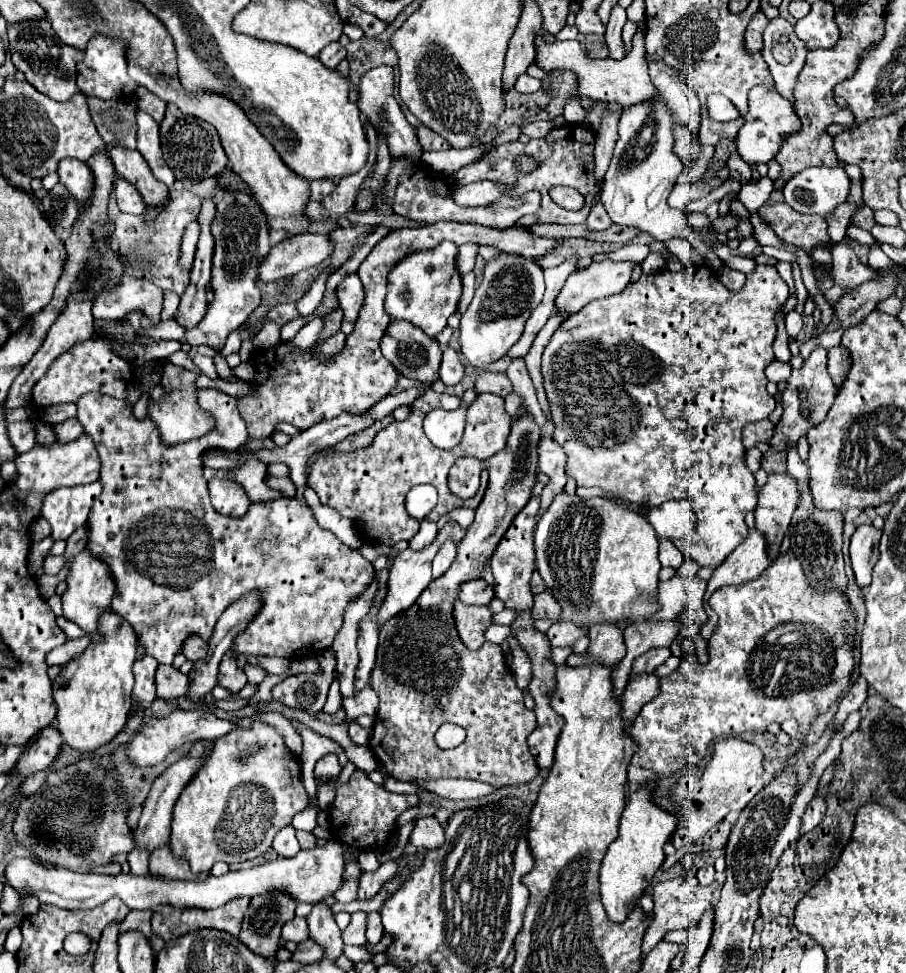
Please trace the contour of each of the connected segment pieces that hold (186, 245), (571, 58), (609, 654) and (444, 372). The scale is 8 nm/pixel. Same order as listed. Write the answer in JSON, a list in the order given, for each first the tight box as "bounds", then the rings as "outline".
[{"bounds":[180,223,200,269],"outline":[[[192,223],[186,231],[184,231],[184,239],[182,239],[182,259],[180,265],[190,269],[192,261],[194,261],[194,251],[196,251],[196,243],[198,243],[198,235],[200,235],[200,227],[198,223]]]},{"bounds":[534,31,658,124],"outline":[[[636,31],[634,39],[632,39],[632,51],[624,57],[624,59],[590,59],[578,41],[554,41],[554,43],[546,43],[540,37],[536,37],[534,45],[536,45],[536,59],[534,59],[534,65],[538,69],[542,69],[545,72],[556,71],[556,69],[570,69],[578,75],[580,79],[580,95],[576,99],[569,100],[564,107],[563,116],[569,123],[582,124],[586,112],[583,110],[580,104],[582,95],[586,97],[592,97],[592,99],[600,99],[600,101],[618,101],[622,107],[630,107],[634,103],[640,103],[640,101],[648,101],[648,99],[654,99],[658,89],[652,85],[650,77],[648,77],[648,71],[646,71],[646,53],[644,53],[644,35],[646,31]]]},{"bounds":[590,623,626,665],"outline":[[[598,623],[590,627],[590,659],[604,661],[604,665],[616,665],[626,655],[624,635],[618,625]]]},{"bounds":[440,347,464,385],"outline":[[[448,347],[444,351],[444,359],[442,359],[442,367],[440,367],[440,381],[444,385],[456,385],[460,383],[460,379],[464,377],[464,365],[458,357],[458,353]]]}]

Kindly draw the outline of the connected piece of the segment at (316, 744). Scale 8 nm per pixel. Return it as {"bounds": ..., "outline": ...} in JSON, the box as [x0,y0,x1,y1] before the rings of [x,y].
{"bounds":[292,721,344,797],"outline":[[[292,721],[292,725],[296,727],[296,731],[300,733],[300,737],[304,741],[304,749],[302,749],[302,755],[300,755],[302,781],[304,781],[304,787],[306,787],[308,795],[314,797],[314,793],[316,793],[316,777],[314,777],[314,765],[316,765],[316,761],[320,757],[328,755],[328,753],[340,755],[344,749],[336,741],[332,741],[330,737],[322,737],[318,733],[314,733],[310,727],[306,727],[300,721]]]}

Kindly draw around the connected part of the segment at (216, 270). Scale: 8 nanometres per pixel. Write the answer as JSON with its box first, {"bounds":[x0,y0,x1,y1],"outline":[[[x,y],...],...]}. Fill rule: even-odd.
{"bounds":[186,191,268,349],"outline":[[[224,191],[216,203],[216,219],[212,223],[214,235],[214,267],[212,267],[212,289],[214,301],[208,305],[204,319],[186,331],[186,341],[192,347],[210,345],[222,349],[226,337],[246,323],[248,315],[260,305],[260,291],[256,287],[260,261],[268,253],[268,223],[256,199],[244,193]]]}

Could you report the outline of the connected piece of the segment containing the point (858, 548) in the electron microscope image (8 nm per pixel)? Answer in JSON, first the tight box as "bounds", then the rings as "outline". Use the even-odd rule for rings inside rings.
{"bounds":[850,525,882,587],"outline":[[[858,525],[850,541],[850,561],[860,587],[870,585],[872,567],[878,561],[878,541],[882,531],[872,525]]]}

